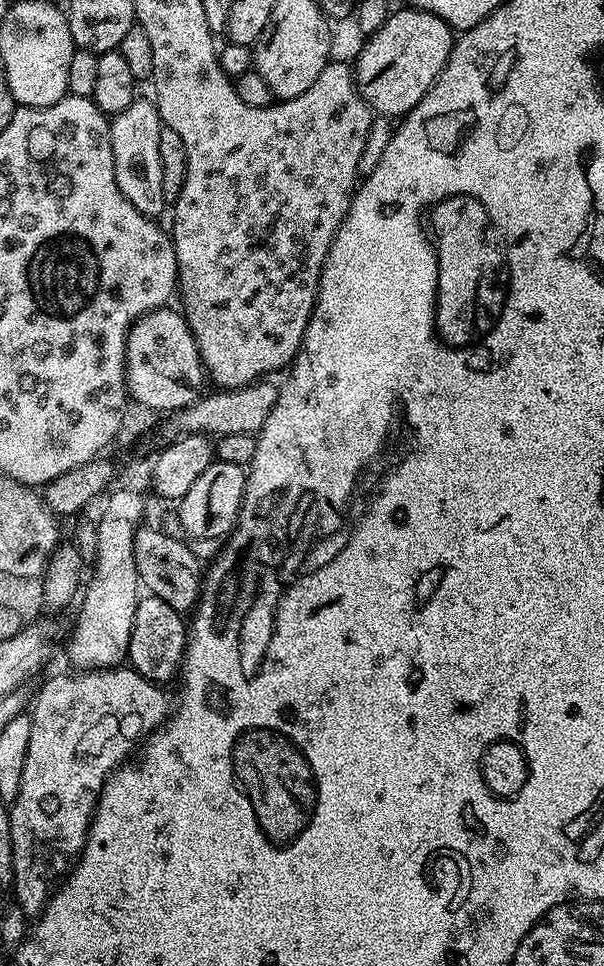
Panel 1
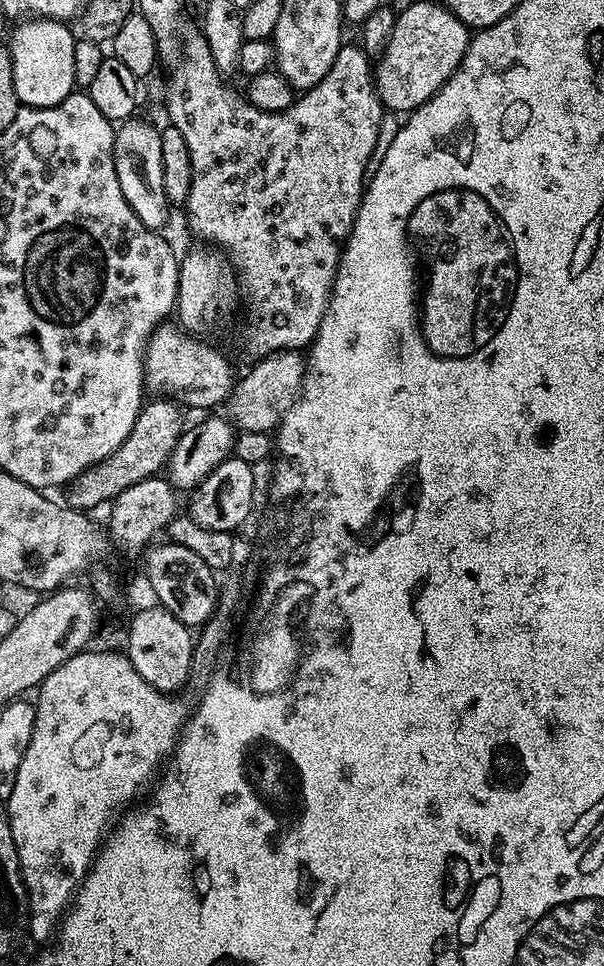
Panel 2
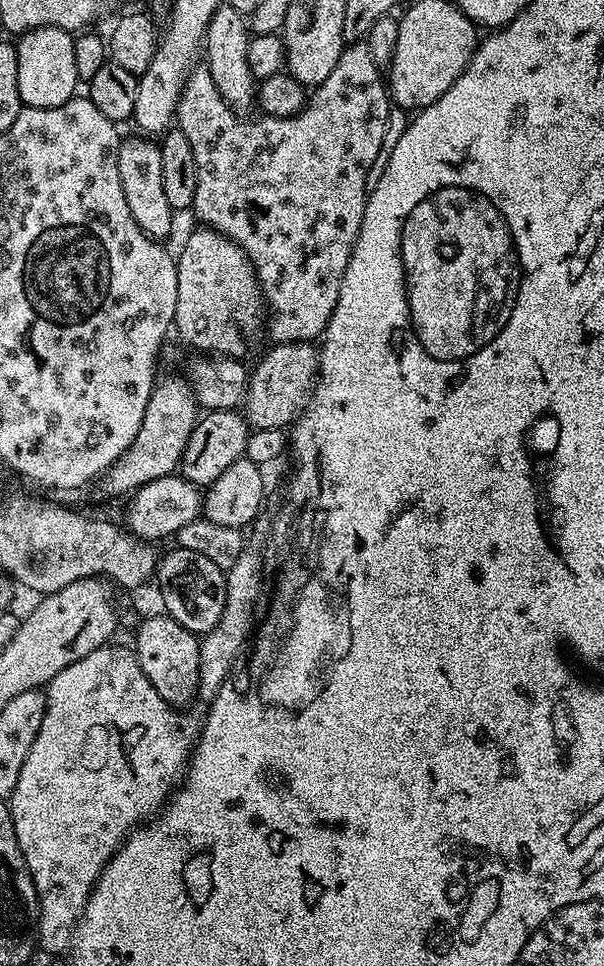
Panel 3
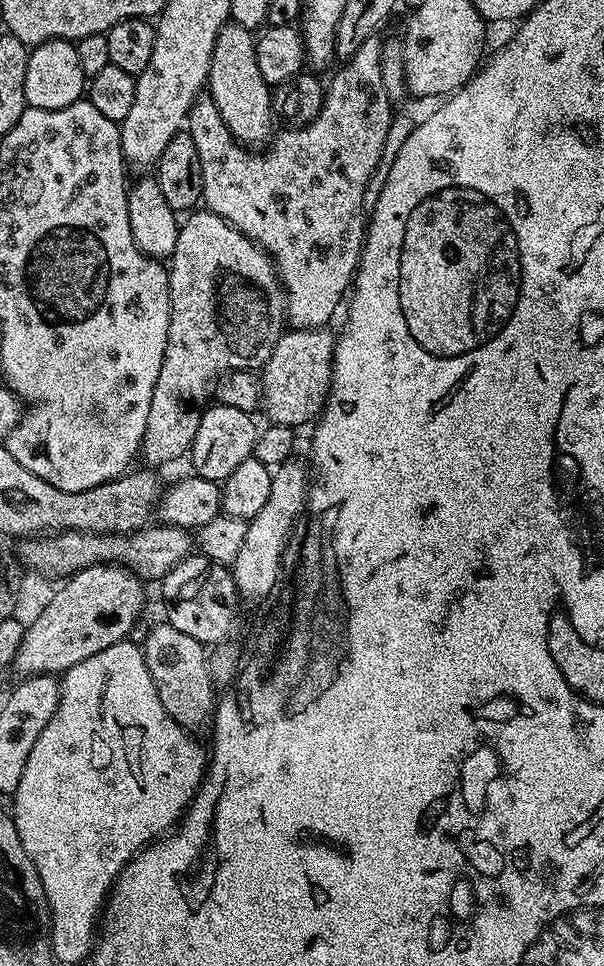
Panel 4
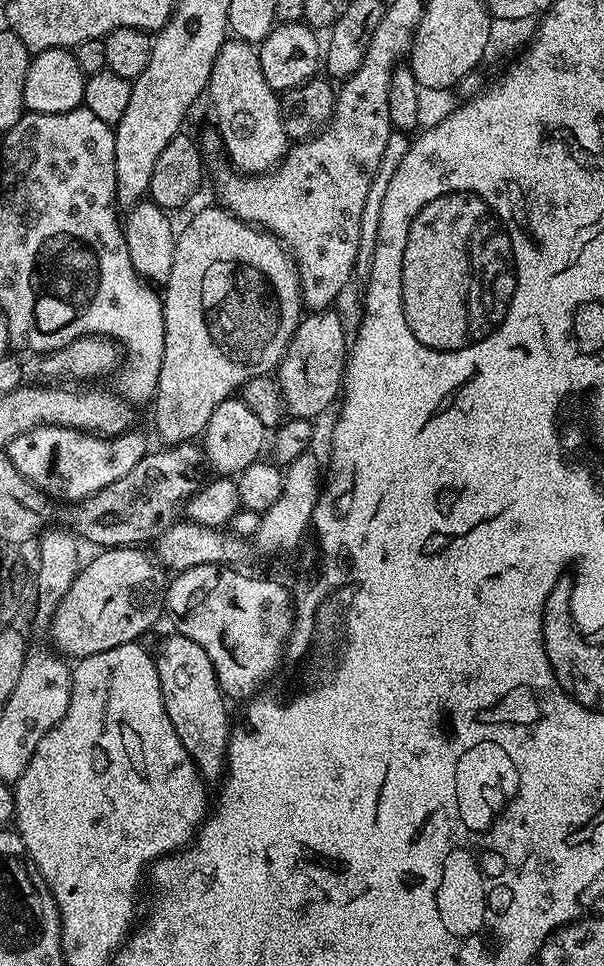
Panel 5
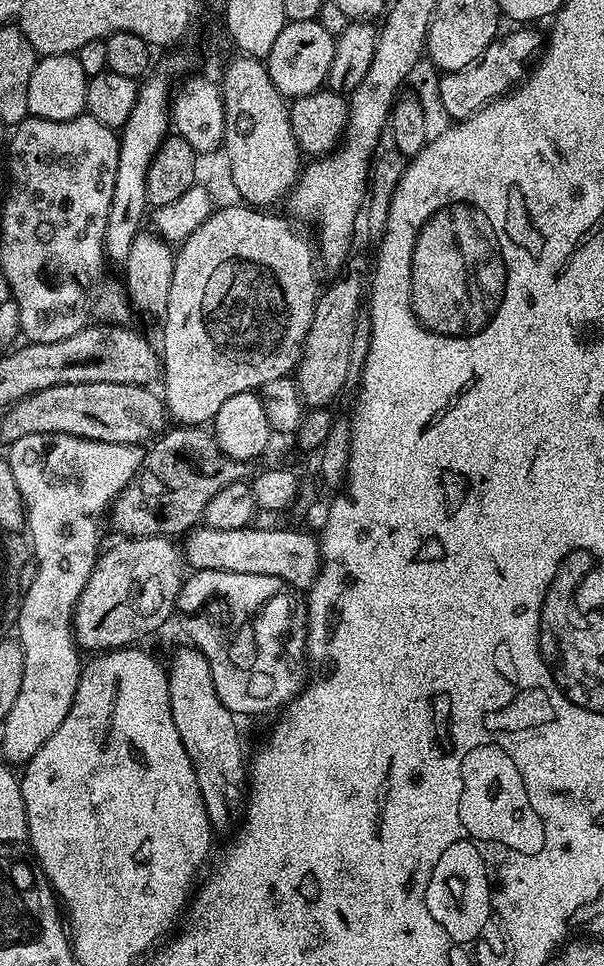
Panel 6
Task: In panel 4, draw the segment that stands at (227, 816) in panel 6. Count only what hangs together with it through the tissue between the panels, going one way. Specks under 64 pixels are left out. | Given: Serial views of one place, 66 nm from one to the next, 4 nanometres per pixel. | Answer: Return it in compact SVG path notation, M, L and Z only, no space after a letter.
M167 622L156 624L142 640L146 666L150 670L150 678L154 678L154 686L158 690L158 698L162 698L162 706L166 706L166 714L174 718L174 722L183 728L197 730L209 723L218 703L218 692L213 687L208 673L208 659L205 645L190 638L190 634L182 634L174 625Z

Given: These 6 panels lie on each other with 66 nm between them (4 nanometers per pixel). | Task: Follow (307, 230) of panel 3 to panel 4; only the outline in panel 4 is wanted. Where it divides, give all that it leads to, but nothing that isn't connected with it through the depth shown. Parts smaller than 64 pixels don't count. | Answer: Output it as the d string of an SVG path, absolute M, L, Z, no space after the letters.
M374 35L362 42L358 54L339 65L341 68L333 74L332 81L327 81L318 114L309 124L277 131L263 150L253 150L235 140L211 98L197 99L188 111L186 130L190 138L194 138L198 162L202 162L203 207L218 214L227 224L233 224L272 257L288 303L286 320L293 329L325 327L340 299L342 304L354 284L366 235L362 194L366 194L366 182L370 182L370 174L374 174L374 166L378 166L378 158L382 158L382 142L386 142L386 130L390 130L394 115L393 101L386 98L382 86L380 39Z

